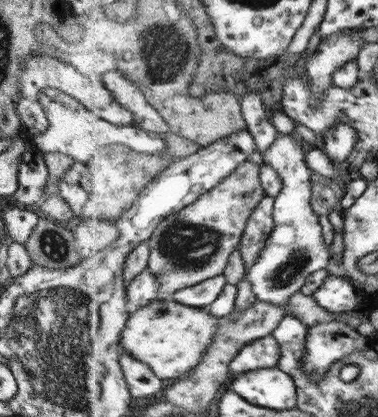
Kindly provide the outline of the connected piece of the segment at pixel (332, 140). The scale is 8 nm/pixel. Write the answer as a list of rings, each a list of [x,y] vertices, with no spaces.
[[[342,122],[331,125],[323,137],[323,149],[337,165],[348,161],[359,140],[357,129]]]

